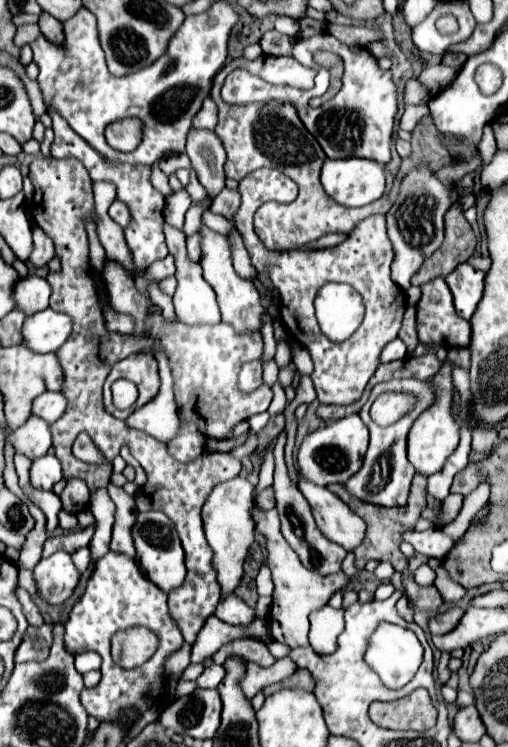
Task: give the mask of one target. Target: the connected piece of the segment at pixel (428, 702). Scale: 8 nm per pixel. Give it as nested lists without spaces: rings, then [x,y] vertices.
[[[408,695],[392,703],[372,703],[370,719],[384,729],[424,731],[436,723],[436,709],[430,695]]]

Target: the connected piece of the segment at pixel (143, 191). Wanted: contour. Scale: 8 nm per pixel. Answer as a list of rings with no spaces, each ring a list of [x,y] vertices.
[[[46,105],[48,115],[52,117],[54,125],[54,143],[52,143],[52,151],[50,153],[58,153],[62,159],[78,159],[90,173],[92,181],[112,181],[118,189],[118,199],[124,201],[130,211],[132,211],[132,223],[124,229],[126,233],[126,243],[134,255],[134,263],[138,267],[145,267],[147,265],[147,258],[149,257],[149,264],[166,257],[169,254],[168,247],[166,247],[163,224],[163,210],[165,207],[165,197],[158,192],[150,183],[150,167],[146,165],[108,165],[92,147],[84,145],[84,139],[80,139],[72,127],[68,125],[68,121],[50,105]]]

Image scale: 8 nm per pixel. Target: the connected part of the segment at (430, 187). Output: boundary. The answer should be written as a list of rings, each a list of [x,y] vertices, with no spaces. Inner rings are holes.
[[[416,167],[404,177],[398,201],[394,201],[392,209],[386,215],[388,237],[394,247],[392,281],[396,281],[400,289],[406,291],[410,287],[410,277],[442,245],[444,215],[452,207],[454,201],[456,201],[456,193],[444,187],[428,167]]]

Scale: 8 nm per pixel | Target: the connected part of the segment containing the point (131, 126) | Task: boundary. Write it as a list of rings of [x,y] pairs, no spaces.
[[[116,121],[106,129],[106,141],[116,151],[134,151],[140,137],[142,133],[138,121]]]

